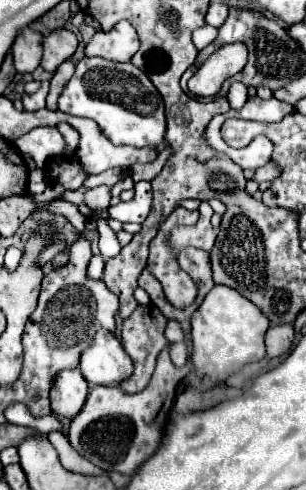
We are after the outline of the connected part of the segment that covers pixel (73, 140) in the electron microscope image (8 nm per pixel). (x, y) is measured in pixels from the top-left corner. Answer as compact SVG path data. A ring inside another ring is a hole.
M61 123L57 129L65 137L65 151L61 155L63 157L73 157L73 153L77 151L77 145L79 145L79 133L71 125L65 125L65 123Z

